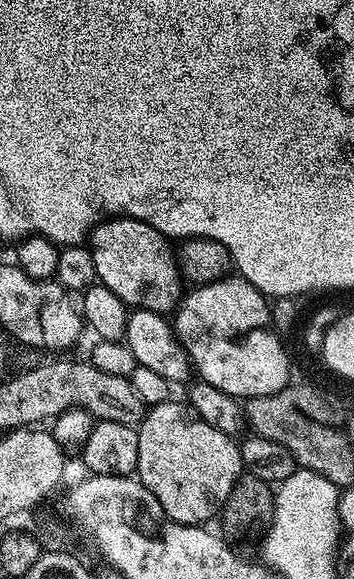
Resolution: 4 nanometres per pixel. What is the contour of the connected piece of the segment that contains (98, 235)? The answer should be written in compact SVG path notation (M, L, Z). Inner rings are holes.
M116 217L97 225L89 235L88 248L96 267L97 280L108 291L118 296L127 307L134 309L151 309L153 313L170 315L177 310L183 296L184 278L178 270L178 258L171 238L165 237L156 227L131 217Z

